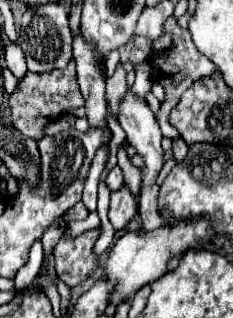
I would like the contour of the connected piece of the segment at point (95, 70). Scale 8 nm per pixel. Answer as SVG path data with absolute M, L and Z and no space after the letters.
M82 33L74 35L74 61L78 85L86 101L86 119L92 127L106 127L106 77L100 69L98 55L94 55L94 47L82 39Z

